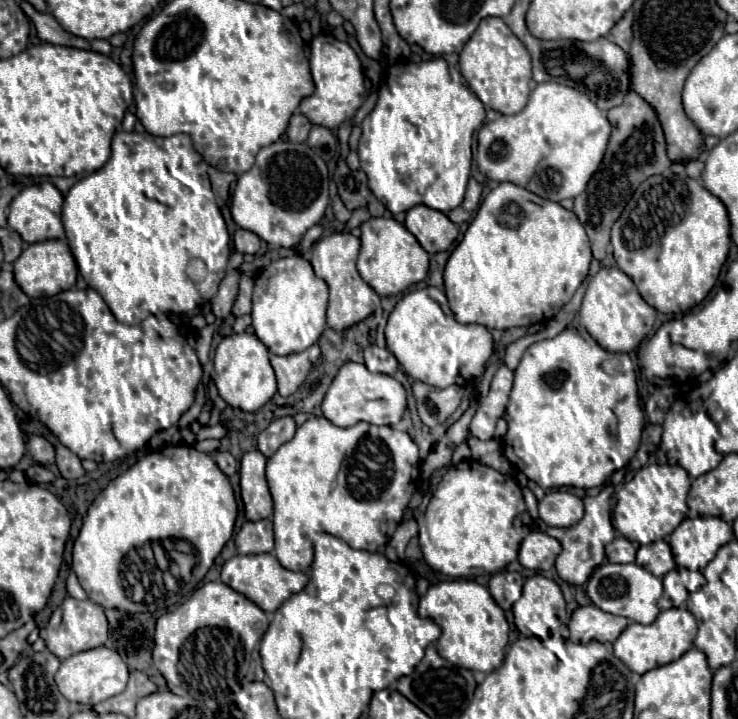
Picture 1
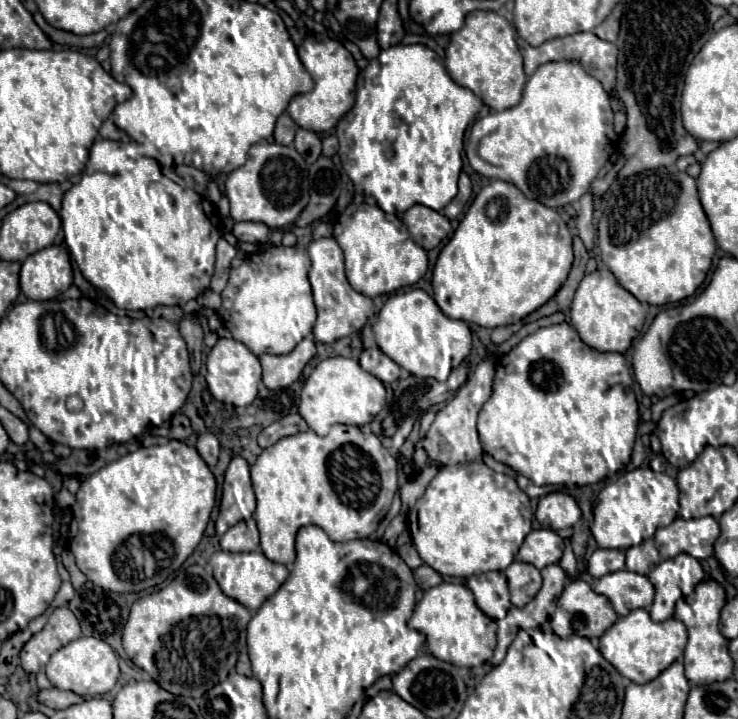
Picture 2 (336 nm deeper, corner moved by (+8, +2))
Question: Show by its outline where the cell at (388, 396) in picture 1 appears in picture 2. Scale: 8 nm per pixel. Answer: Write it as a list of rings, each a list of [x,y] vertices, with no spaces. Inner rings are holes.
[[[335,356],[319,362],[313,374],[307,378],[301,392],[299,414],[315,434],[325,436],[333,424],[349,424],[359,428],[369,424],[383,406],[385,406],[383,382],[379,382],[373,374],[367,374],[359,366],[359,362]]]

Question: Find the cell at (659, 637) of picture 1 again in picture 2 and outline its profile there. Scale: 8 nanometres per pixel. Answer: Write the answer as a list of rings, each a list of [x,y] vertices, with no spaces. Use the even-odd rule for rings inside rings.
[[[631,610],[631,614],[619,618],[601,638],[599,652],[611,662],[619,674],[635,684],[647,684],[655,680],[667,666],[683,656],[687,644],[687,628],[681,620],[669,618],[665,622],[653,622],[647,610]]]

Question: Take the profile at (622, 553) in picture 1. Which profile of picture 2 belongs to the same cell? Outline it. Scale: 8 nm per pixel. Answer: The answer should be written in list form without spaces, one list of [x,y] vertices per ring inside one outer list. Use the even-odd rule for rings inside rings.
[[[597,548],[587,562],[587,570],[593,578],[601,578],[605,574],[613,574],[615,570],[623,568],[625,568],[625,554],[621,550]]]

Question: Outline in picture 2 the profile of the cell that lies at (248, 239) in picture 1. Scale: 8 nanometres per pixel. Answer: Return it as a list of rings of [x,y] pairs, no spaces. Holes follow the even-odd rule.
[[[237,222],[233,234],[239,242],[267,242],[271,228],[261,222]]]

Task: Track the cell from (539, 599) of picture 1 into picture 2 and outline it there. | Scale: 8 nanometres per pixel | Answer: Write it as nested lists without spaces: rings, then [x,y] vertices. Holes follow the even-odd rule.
[[[511,562],[511,566],[505,570],[505,576],[511,590],[511,602],[515,606],[525,606],[527,602],[531,602],[541,588],[539,570],[527,562]]]

